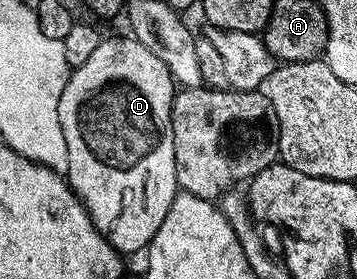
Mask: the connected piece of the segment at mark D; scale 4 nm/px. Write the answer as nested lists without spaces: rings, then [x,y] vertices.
[[[107,35],[100,42],[100,46],[96,46],[96,51],[88,58],[88,62],[84,62],[84,66],[71,71],[68,82],[64,86],[64,94],[60,94],[60,106],[58,107],[60,130],[64,130],[64,142],[68,146],[68,166],[64,173],[65,179],[68,181],[71,190],[82,200],[82,204],[92,218],[96,230],[119,254],[138,251],[141,253],[150,247],[156,230],[160,230],[160,222],[164,222],[164,214],[168,214],[168,206],[172,206],[175,196],[180,191],[176,178],[176,154],[172,142],[172,102],[176,95],[174,78],[168,70],[168,66],[164,62],[160,62],[160,58],[156,58],[156,54],[152,54],[152,50],[148,50],[148,46],[144,46],[135,40],[133,35],[125,35]]]

